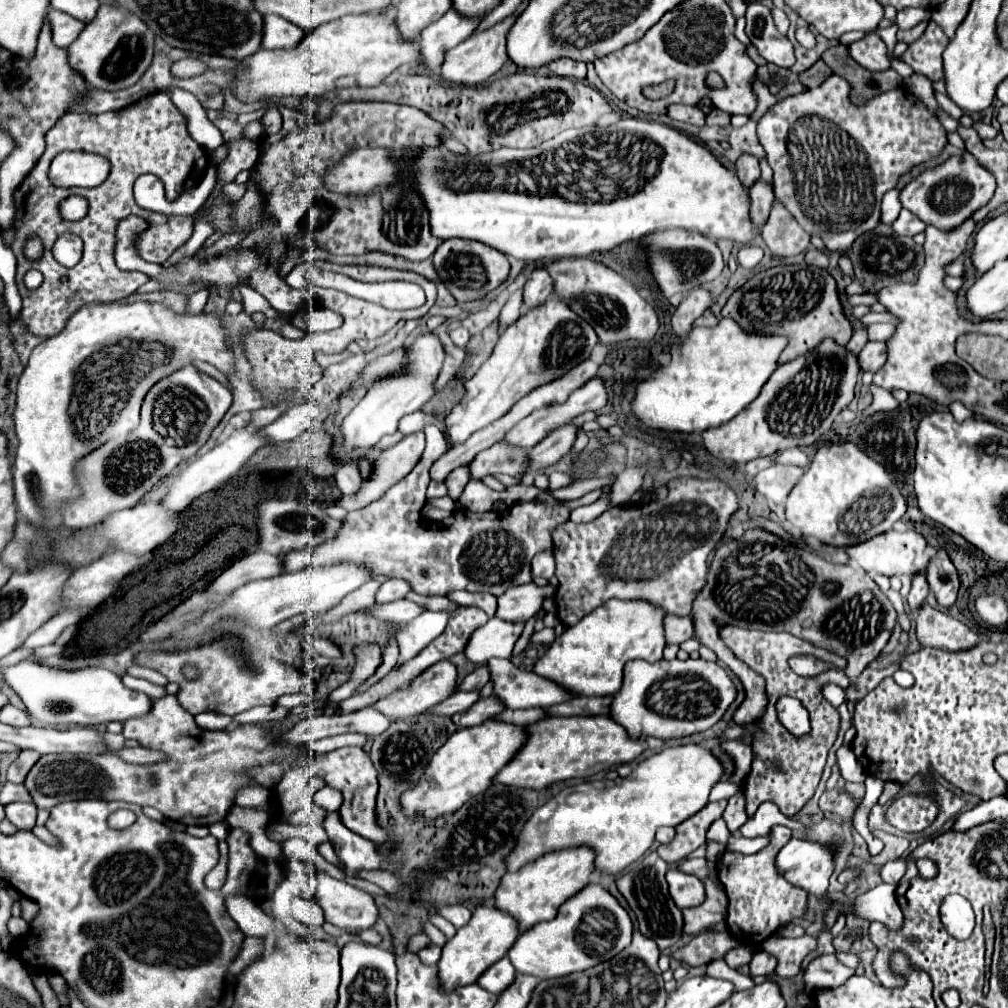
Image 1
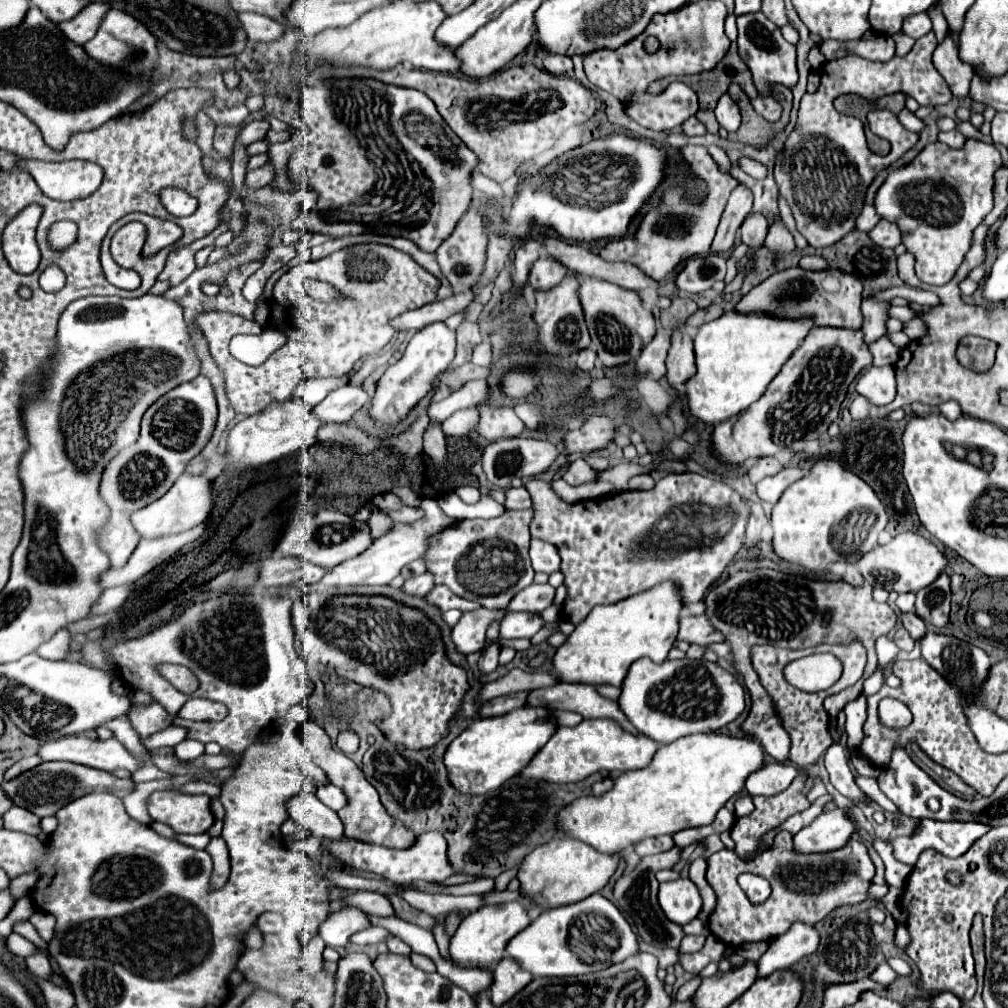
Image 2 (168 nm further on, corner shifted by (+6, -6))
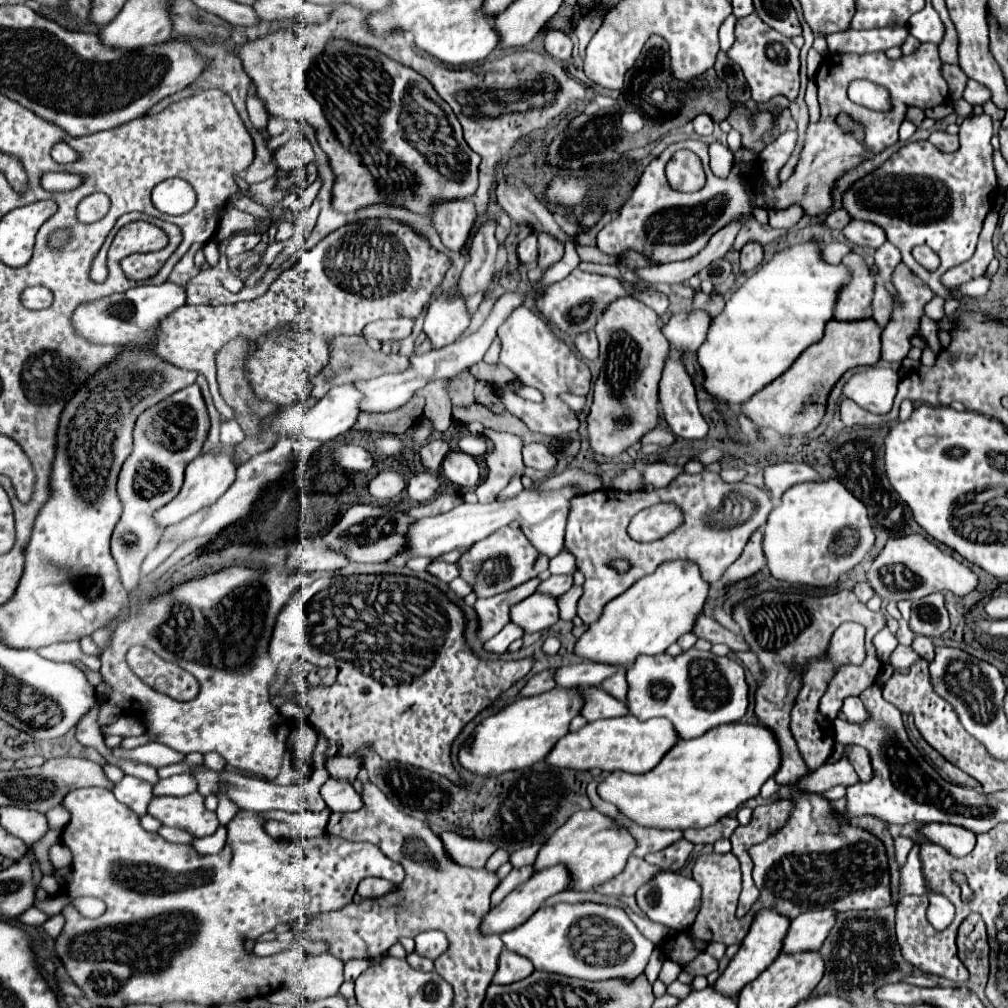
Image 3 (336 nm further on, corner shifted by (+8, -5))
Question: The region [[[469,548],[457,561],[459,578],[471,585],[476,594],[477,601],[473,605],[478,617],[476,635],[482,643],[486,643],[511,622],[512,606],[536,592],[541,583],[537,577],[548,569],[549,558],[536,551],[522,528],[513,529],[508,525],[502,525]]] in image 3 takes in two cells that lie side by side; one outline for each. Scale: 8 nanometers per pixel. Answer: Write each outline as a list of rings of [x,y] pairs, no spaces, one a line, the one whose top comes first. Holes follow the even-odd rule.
[[[502,525],[469,548],[466,553],[460,555],[457,564],[459,578],[471,585],[476,598],[488,598],[510,591],[522,583],[537,578],[542,571],[548,569],[549,558],[536,551],[522,532],[522,528],[513,529],[508,525]]]
[[[538,578],[522,583],[510,591],[488,598],[477,598],[474,602],[476,617],[478,617],[478,631],[476,635],[482,643],[486,643],[497,635],[508,622],[511,622],[510,610],[513,605],[520,603],[536,592],[541,581]]]

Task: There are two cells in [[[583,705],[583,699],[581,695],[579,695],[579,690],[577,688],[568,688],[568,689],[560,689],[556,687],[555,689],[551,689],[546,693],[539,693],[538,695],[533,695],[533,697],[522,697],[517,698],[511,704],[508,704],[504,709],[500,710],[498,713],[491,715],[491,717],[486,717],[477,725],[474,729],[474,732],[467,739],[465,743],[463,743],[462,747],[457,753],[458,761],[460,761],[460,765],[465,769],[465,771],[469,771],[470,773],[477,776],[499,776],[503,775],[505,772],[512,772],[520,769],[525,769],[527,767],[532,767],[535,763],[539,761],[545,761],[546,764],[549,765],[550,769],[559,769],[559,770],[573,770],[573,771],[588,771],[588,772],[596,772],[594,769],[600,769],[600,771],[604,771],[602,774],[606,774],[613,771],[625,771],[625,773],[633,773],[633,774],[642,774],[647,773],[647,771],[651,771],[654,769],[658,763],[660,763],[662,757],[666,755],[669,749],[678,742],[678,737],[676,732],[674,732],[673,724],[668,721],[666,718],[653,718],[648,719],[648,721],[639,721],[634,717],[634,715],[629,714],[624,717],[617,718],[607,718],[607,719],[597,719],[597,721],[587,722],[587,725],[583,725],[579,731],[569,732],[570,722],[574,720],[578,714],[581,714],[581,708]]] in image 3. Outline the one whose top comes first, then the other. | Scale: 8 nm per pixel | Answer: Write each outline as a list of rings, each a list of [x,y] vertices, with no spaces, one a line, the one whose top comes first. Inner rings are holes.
[[[556,687],[533,697],[517,698],[498,713],[486,717],[457,753],[460,765],[477,776],[499,776],[543,761],[554,744],[569,733],[570,722],[581,714],[583,699],[577,688]]]
[[[629,714],[624,717],[597,719],[597,721],[587,722],[587,725],[583,725],[579,731],[569,732],[560,738],[546,755],[544,761],[550,769],[588,772],[596,772],[594,769],[600,769],[600,771],[604,771],[602,774],[613,771],[642,774],[654,769],[678,740],[673,724],[666,718],[657,717],[648,719],[648,721],[639,721],[634,715]]]

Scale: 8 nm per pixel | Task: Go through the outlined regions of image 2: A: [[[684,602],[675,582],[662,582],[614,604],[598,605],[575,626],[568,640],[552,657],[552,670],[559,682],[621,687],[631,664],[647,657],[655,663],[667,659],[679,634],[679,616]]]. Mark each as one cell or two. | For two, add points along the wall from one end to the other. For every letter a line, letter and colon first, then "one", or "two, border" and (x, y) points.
A: one

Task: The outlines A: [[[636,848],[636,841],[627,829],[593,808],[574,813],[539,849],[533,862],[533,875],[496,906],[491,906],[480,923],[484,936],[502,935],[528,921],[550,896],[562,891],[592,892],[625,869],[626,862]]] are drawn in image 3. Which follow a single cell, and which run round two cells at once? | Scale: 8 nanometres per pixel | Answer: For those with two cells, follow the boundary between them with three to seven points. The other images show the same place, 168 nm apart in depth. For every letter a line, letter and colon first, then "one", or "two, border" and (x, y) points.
A: two, border (533, 874), (549, 866), (561, 865), (568, 873), (569, 889)

